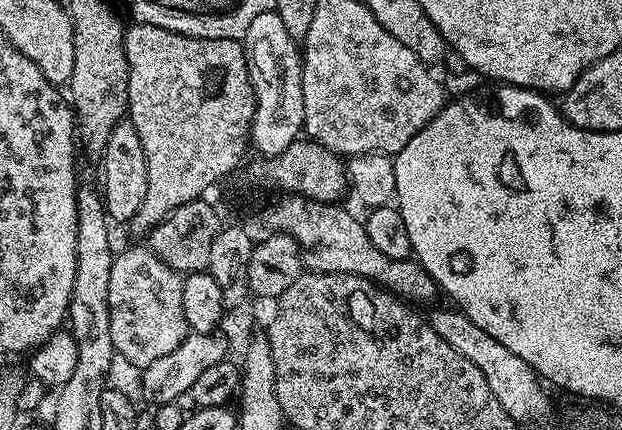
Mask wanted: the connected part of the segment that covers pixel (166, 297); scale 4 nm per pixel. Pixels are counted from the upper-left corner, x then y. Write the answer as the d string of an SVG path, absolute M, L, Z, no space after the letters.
M145 244L134 245L113 258L111 279L108 280L108 307L115 354L125 357L130 364L145 367L180 347L188 334L182 302L182 278L183 274L168 267L168 263L164 263Z

